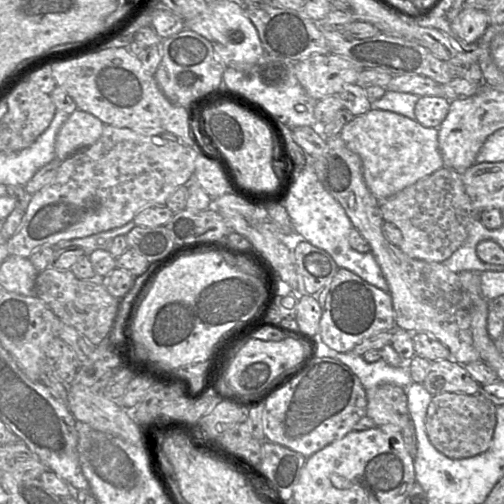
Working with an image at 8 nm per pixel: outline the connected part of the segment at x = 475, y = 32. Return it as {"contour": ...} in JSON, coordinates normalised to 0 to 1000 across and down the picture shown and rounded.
{"contour":[[[927,16],[917,20],[893,44],[901,65],[921,83],[944,85],[970,52],[962,18]]]}

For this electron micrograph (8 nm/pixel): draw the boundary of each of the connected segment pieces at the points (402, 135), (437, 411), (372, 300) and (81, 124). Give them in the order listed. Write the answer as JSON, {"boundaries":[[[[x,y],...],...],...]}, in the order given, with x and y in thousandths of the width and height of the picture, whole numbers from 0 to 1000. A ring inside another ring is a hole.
{"boundaries":[[[[736,216],[714,230],[706,230],[687,246],[675,264],[675,272],[690,296],[714,310],[722,359],[734,381],[754,399],[774,393],[881,331],[869,290],[869,256],[845,254],[825,238],[782,222]]],[[[875,780],[859,786],[845,819],[843,849],[855,881],[895,911],[919,911],[966,895],[974,883],[986,806],[954,784]]],[[[673,532],[627,593],[639,613],[633,665],[627,669],[669,698],[694,698],[722,673],[756,657],[784,653],[784,619],[774,581],[728,562],[688,534]]],[[[151,216],[135,230],[109,278],[109,312],[127,319],[161,296],[187,286],[202,268],[206,246],[187,228]]]]}

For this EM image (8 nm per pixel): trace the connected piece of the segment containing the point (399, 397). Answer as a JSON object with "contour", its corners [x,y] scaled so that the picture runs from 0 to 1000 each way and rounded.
{"contour":[[[754,762],[728,772],[726,825],[746,845],[800,845],[815,835],[804,772],[780,762]]]}

